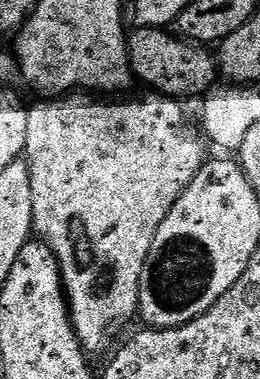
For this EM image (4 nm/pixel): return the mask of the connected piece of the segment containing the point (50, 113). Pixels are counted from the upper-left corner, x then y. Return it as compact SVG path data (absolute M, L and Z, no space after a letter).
M68 93L31 104L23 154L30 169L30 197L34 201L32 230L39 242L48 244L56 254L72 328L88 353L102 350L112 330L137 314L140 278L150 245L154 245L154 233L206 161L201 136L188 128L188 119L175 98L148 93L145 99L124 99L121 103L103 103L100 99L92 93Z

